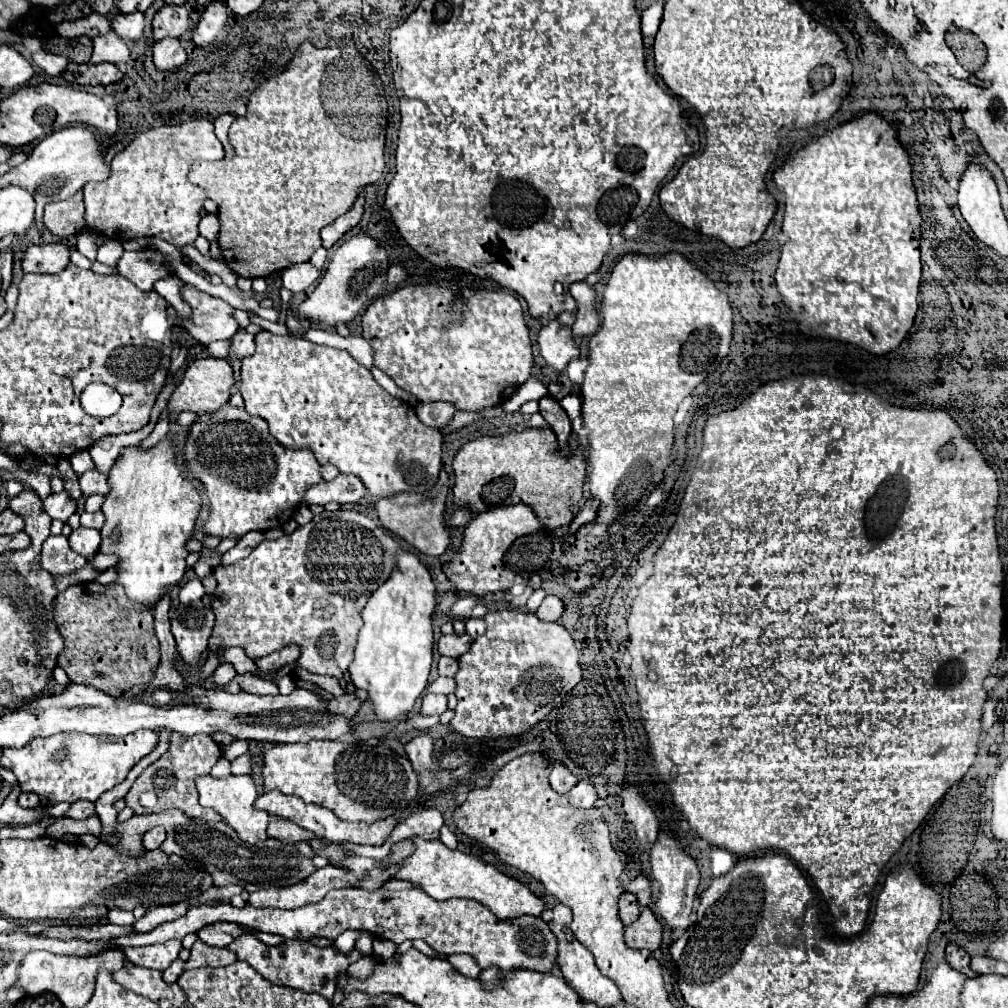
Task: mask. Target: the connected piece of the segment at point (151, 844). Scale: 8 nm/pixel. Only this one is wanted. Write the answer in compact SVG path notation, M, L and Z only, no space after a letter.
M153 828L143 836L143 846L147 850L155 850L163 844L163 840L165 840L165 830L163 828Z

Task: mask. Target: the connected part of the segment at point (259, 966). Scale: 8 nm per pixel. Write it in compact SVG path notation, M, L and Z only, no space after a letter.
M251 934L239 936L227 948L237 954L237 960L245 960L249 966L253 966L269 982L279 984L279 986L297 988L297 990L303 990L303 992L317 992L317 994L325 996L327 1000L333 998L337 974L363 956L359 950L353 950L351 954L343 954L333 946L319 948L309 940L285 940L279 946L267 946Z

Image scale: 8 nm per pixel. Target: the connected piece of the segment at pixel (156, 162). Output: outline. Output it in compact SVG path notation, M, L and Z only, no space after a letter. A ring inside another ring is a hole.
M197 118L187 120L177 126L159 126L151 128L143 134L139 134L125 150L117 152L111 160L111 176L105 182L87 182L85 184L85 220L87 228L103 234L107 238L113 238L117 242L125 242L131 238L143 238L143 236L157 236L173 246L181 248L185 244L193 244L199 236L197 224L203 214L203 200L205 190L191 184L187 180L187 172L193 162L197 160L221 160L225 156L223 144L213 132L213 122Z

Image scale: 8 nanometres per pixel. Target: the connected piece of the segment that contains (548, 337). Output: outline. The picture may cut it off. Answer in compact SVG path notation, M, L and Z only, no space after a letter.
M557 318L549 320L539 332L539 350L545 362L553 368L563 372L571 358L579 356L579 346L571 336L571 326L563 326Z

